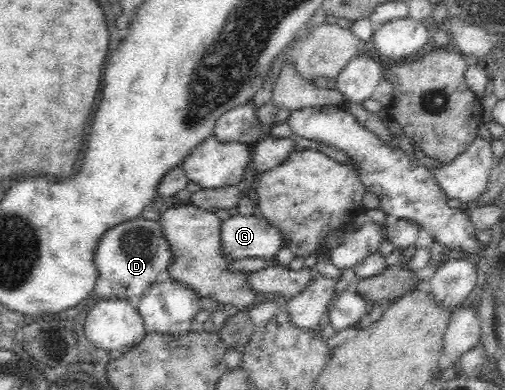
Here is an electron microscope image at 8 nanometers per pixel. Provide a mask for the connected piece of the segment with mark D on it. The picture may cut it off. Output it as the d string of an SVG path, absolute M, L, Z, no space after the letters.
M142 217L111 227L101 237L95 254L99 277L110 282L113 297L125 298L135 303L139 302L153 283L167 277L167 270L174 259L173 250L161 224L157 220Z

